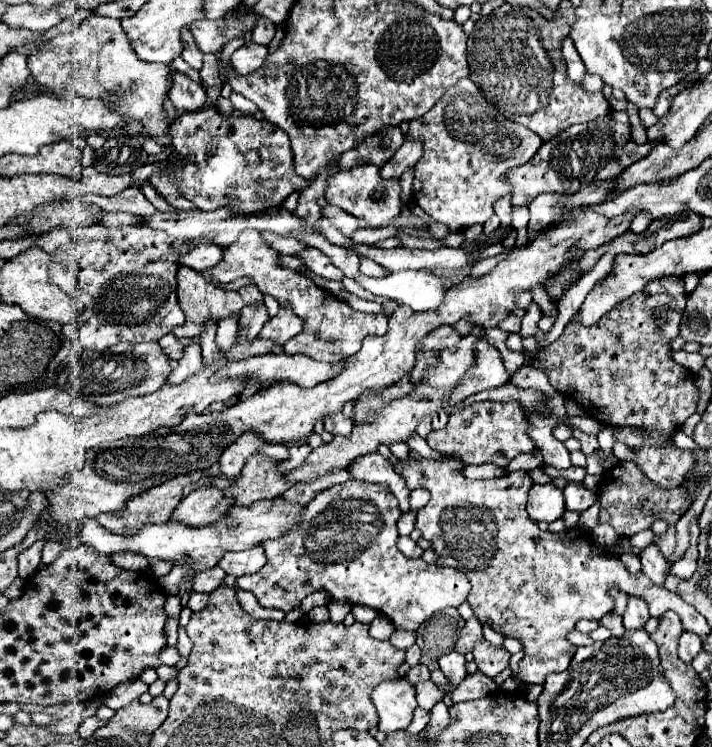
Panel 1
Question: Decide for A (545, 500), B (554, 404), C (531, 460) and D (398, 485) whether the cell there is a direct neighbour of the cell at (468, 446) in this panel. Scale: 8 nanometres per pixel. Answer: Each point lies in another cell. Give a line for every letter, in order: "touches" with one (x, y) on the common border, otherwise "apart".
A: apart
B: touches (504, 402)
C: touches (519, 453)
D: apart

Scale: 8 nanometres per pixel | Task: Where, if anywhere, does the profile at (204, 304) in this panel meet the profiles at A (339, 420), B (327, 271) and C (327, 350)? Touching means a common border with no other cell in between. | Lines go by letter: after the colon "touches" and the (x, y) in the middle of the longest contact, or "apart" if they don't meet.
A: apart
B: apart
C: touches (205, 279)

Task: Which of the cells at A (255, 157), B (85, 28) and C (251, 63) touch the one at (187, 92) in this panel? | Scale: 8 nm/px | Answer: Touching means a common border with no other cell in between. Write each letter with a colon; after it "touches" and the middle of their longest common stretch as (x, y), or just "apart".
A: touches (193, 110)
B: touches (170, 86)
C: apart

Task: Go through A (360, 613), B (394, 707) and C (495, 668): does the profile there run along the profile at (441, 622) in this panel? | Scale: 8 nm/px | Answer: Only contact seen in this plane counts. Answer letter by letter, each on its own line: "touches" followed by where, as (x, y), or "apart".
A: apart
B: apart
C: apart

